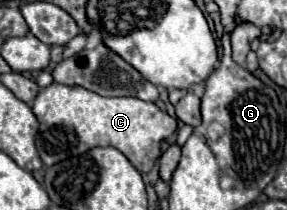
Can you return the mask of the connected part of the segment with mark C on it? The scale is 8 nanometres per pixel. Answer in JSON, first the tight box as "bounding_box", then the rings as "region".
{"bounding_box":[32,83,178,173],"region":[[[52,83],[38,93],[32,111],[40,121],[36,147],[46,167],[68,157],[82,155],[94,147],[116,147],[140,171],[148,173],[160,157],[160,145],[178,129],[174,117],[160,111],[154,103],[134,97],[100,97],[84,87],[68,87]]]}

